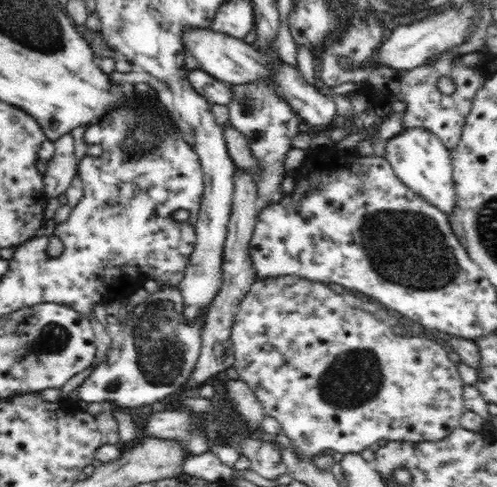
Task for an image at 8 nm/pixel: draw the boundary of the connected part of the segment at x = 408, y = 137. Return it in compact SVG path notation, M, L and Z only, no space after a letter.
M406 128L385 142L386 160L392 165L396 176L411 191L434 205L442 213L452 216L457 208L454 179L452 179L452 157L442 141L425 128Z

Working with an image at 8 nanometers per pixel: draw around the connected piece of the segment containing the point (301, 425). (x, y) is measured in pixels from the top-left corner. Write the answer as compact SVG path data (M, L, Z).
M296 276L257 279L239 304L232 326L231 343L234 351L233 367L241 379L254 391L264 407L265 414L268 417L274 417L280 423L282 432L293 442L292 453L296 453L296 456L300 458L312 459L315 454L323 454L325 450L333 450L343 455L358 452L372 446L378 440L390 442L404 440L414 443L442 440L454 428L460 427L460 418L467 410L464 404L464 381L458 373L456 363L448 357L447 346L427 340L420 332L396 336L385 319L376 320L374 313L348 306L341 294L336 293L328 285L318 284L313 280Z

